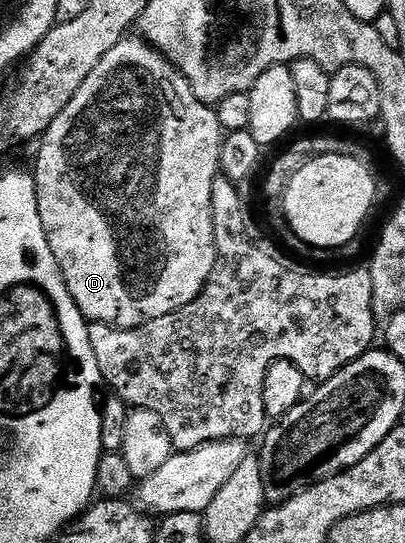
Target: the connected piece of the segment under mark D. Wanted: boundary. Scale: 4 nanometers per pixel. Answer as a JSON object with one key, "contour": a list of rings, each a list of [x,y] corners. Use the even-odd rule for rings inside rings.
{"contour":[[[127,36],[122,42],[115,44],[115,48],[111,48],[111,52],[107,52],[107,56],[103,56],[103,60],[95,64],[95,72],[91,72],[87,80],[83,80],[83,88],[79,88],[79,92],[71,96],[71,104],[67,104],[67,108],[63,108],[63,112],[55,116],[51,128],[47,128],[41,135],[41,147],[37,150],[37,170],[32,171],[33,178],[37,181],[39,220],[43,224],[43,232],[47,232],[47,244],[51,244],[51,252],[55,252],[55,260],[65,277],[67,292],[71,292],[71,300],[75,300],[79,312],[89,322],[102,322],[116,326],[119,330],[130,330],[151,320],[159,320],[159,316],[167,316],[183,309],[205,291],[205,285],[209,283],[209,277],[217,263],[211,184],[215,184],[221,169],[219,152],[222,137],[223,131],[216,109],[210,103],[201,102],[183,75],[140,36]]]}

